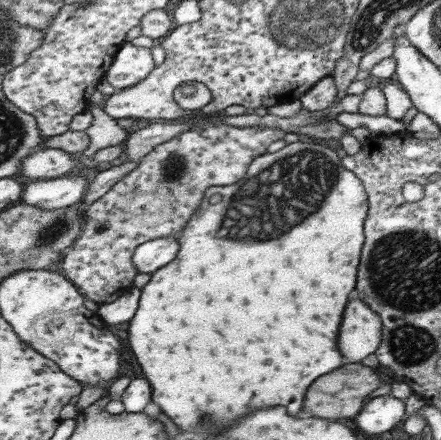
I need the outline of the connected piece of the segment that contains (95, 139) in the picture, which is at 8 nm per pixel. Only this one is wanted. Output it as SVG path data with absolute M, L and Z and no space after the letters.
M90 104L87 111L94 117L93 125L86 130L90 136L91 143L86 149L86 155L96 155L98 151L108 147L124 145L129 133L126 128L120 127L114 117L106 114L102 105Z

